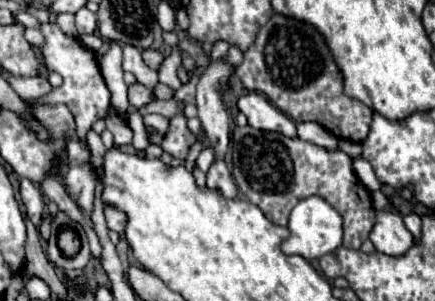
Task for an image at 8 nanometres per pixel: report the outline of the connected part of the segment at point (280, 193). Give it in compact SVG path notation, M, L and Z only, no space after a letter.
M247 126L233 128L233 178L239 192L259 206L259 210L275 224L287 226L289 212L293 206L315 194L325 198L341 216L343 216L343 246L359 250L363 240L369 238L369 232L375 224L375 210L371 204L371 194L367 188L361 188L353 172L353 160L343 150L325 150L313 142L301 138L289 138L279 132L265 132Z

